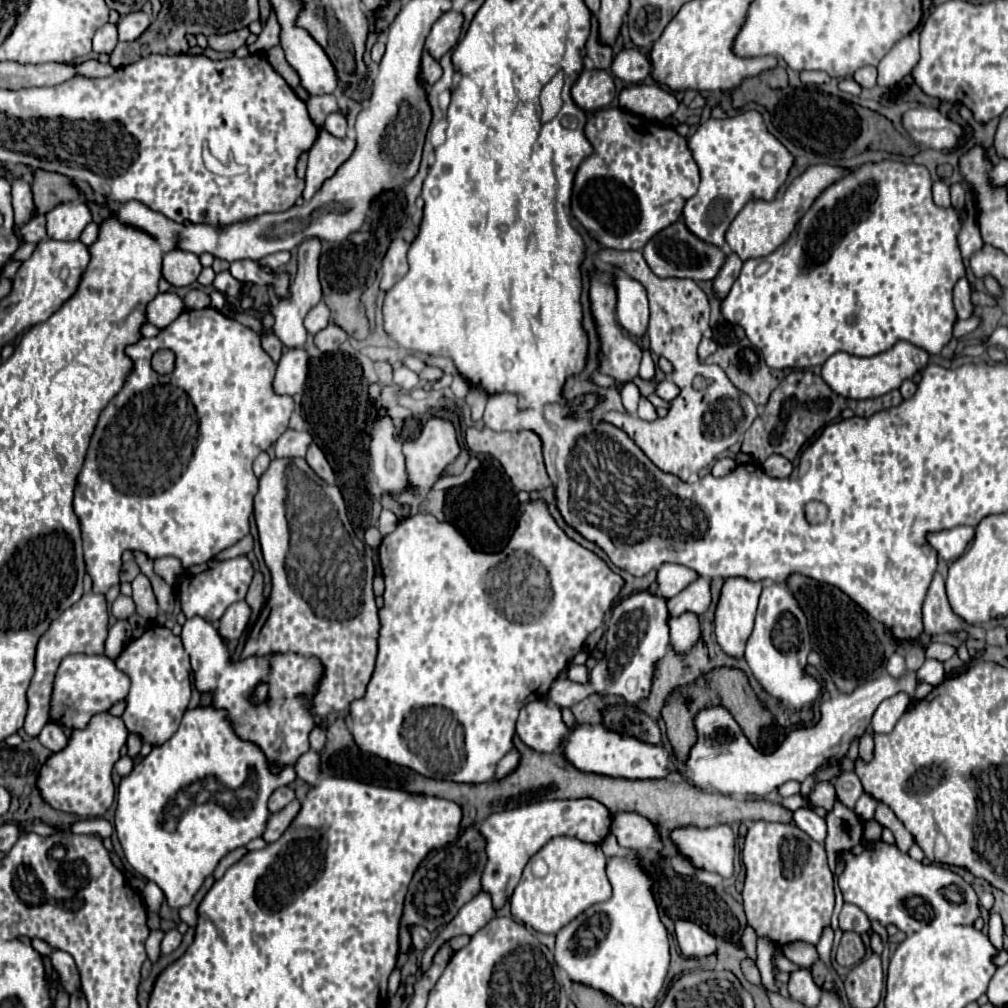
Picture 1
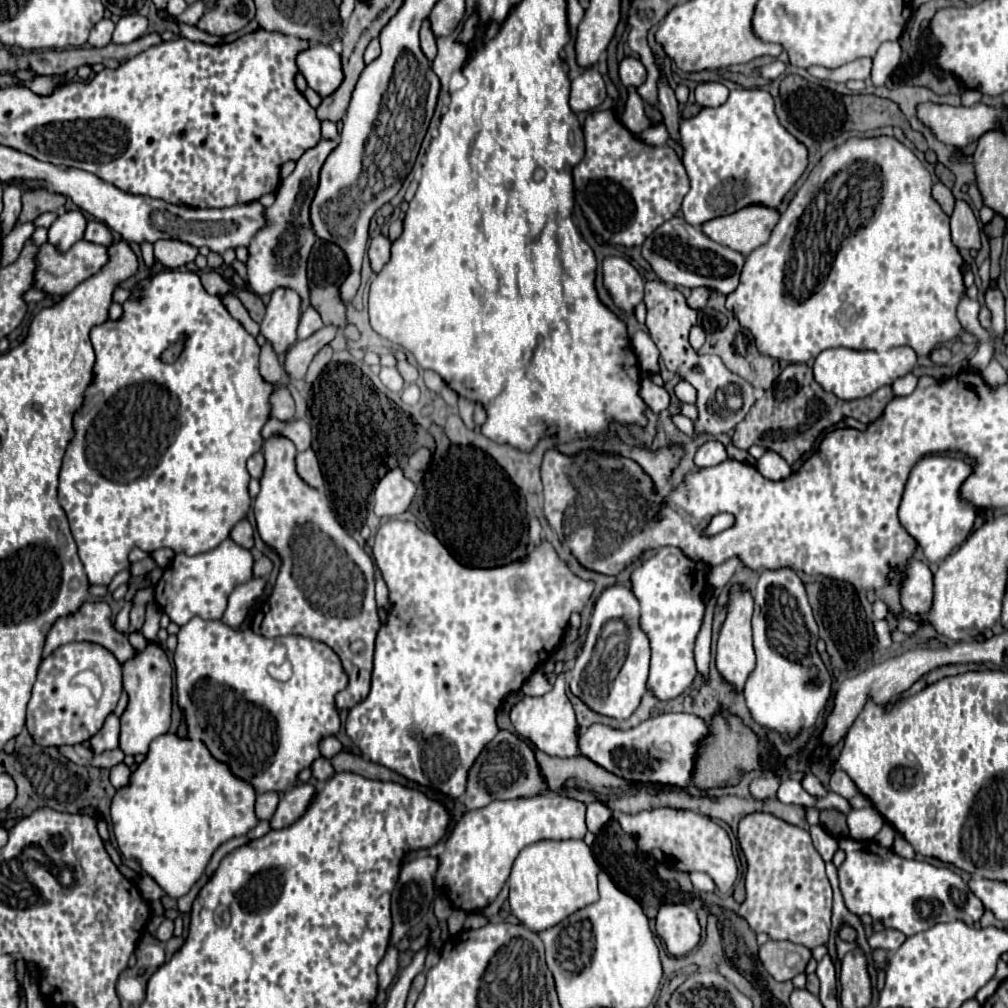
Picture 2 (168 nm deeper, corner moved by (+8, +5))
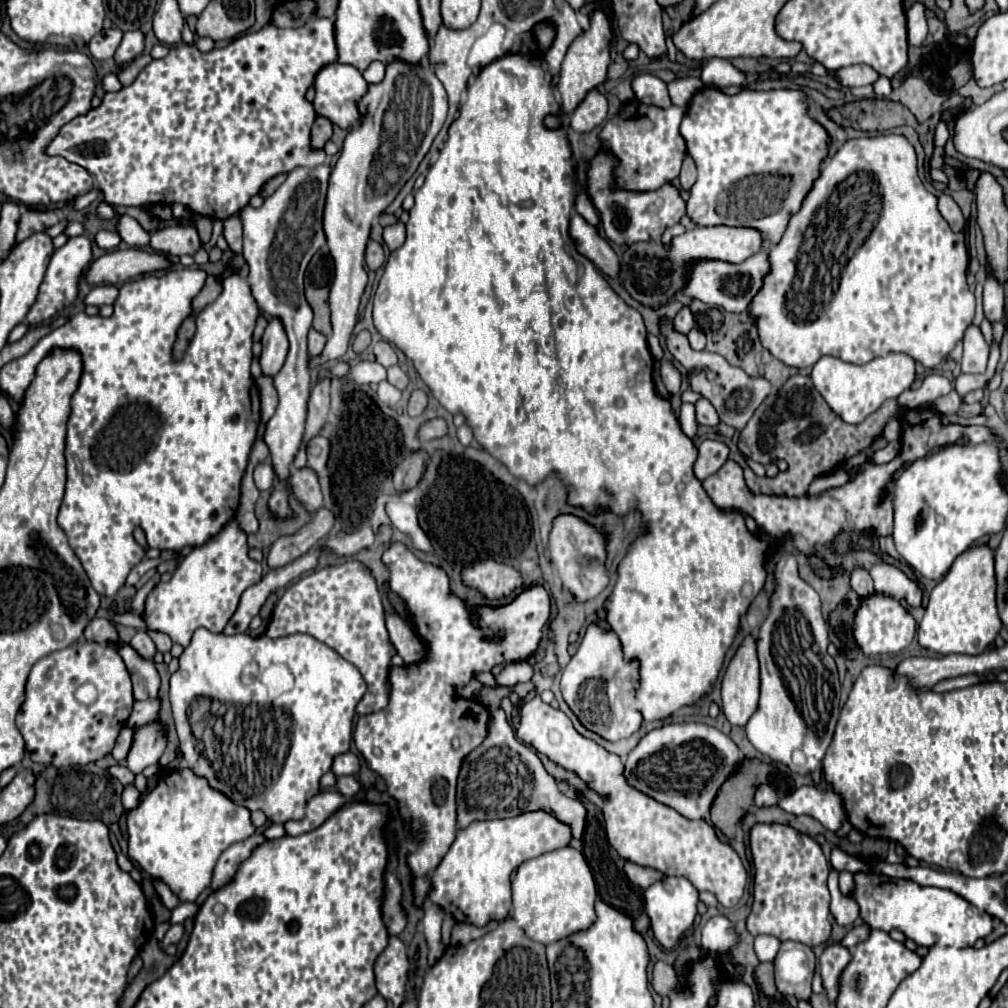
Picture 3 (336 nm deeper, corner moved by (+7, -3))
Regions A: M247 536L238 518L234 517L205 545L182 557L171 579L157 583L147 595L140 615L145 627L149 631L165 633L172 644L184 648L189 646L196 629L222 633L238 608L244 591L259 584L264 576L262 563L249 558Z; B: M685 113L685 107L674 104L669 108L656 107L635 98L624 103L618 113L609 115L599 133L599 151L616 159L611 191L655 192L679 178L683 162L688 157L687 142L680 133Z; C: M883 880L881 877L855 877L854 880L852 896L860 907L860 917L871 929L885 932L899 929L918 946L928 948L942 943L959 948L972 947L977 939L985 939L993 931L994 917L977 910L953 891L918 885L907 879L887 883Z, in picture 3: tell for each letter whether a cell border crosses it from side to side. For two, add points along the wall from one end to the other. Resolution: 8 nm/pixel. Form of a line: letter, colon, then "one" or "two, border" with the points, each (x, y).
A: one
B: one
C: one

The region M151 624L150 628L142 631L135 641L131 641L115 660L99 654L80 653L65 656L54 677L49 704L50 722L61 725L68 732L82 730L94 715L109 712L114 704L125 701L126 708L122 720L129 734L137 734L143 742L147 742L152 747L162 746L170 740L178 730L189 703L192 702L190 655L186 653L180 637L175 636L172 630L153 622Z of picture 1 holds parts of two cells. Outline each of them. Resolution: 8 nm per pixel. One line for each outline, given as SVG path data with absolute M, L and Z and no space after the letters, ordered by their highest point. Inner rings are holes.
M153 622L151 624L148 630L141 632L139 638L126 646L118 658L115 658L115 663L117 668L127 674L131 680L129 692L125 698L125 712L122 714L122 720L129 734L137 734L143 742L147 742L152 747L158 747L170 740L178 730L183 714L186 713L189 703L192 702L193 683L190 677L190 655L186 653L180 637L175 636L166 626L158 626Z
M71 654L58 666L50 697L50 722L57 723L66 731L82 730L96 714L109 712L117 702L125 701L131 680L118 669L115 660L99 654Z

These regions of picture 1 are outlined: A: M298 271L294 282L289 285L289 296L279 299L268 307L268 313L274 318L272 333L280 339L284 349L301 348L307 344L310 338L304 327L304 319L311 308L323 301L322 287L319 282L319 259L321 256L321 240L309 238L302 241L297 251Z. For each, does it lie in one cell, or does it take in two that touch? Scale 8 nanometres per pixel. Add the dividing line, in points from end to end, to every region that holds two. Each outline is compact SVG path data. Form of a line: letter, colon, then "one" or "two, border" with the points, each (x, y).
A: one

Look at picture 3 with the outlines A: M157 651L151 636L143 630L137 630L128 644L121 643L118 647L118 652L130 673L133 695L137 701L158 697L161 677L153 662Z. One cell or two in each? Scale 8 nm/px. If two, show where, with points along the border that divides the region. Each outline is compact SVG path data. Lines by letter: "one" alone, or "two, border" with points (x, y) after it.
A: two, border (127, 645), (142, 659), (152, 660)

